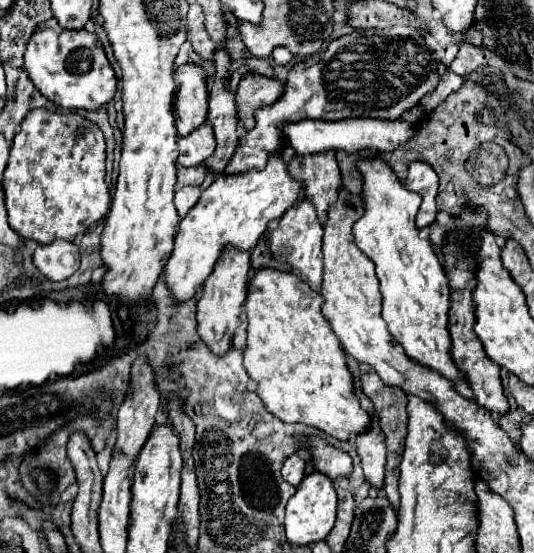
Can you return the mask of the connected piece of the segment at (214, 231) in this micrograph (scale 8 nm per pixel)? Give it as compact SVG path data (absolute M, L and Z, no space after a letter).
M273 154L263 170L249 170L235 176L219 176L201 192L199 202L179 222L175 248L165 266L167 286L181 302L193 298L213 272L223 246L233 244L239 250L251 250L265 234L271 220L281 218L301 196L303 182L295 180L281 156Z

